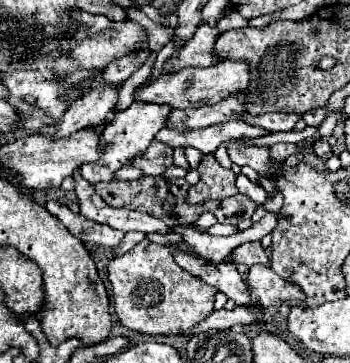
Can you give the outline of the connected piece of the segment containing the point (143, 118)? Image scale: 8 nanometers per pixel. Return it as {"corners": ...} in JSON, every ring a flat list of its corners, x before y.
{"corners":[[133,101,125,111,119,111,115,115,115,119,103,129,103,145,105,145,105,153,99,161,95,163,89,163,89,165,83,165,79,171,81,171,81,177,89,183,99,183,99,181,111,181,113,179,113,173,127,165,129,159,133,157,127,157,127,151,145,151,151,143,151,139,155,137,155,133,163,127,167,115,171,113,171,107,169,105,157,105,157,103,139,103,139,101]]}

